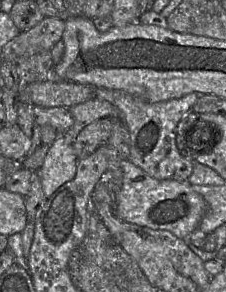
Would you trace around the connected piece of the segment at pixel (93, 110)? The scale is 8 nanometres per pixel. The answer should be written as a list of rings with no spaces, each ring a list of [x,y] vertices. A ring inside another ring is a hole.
[[[96,97],[68,109],[74,119],[74,123],[69,130],[60,136],[69,139],[72,145],[79,132],[94,121],[106,117],[121,118],[121,112],[116,106],[106,100]]]

